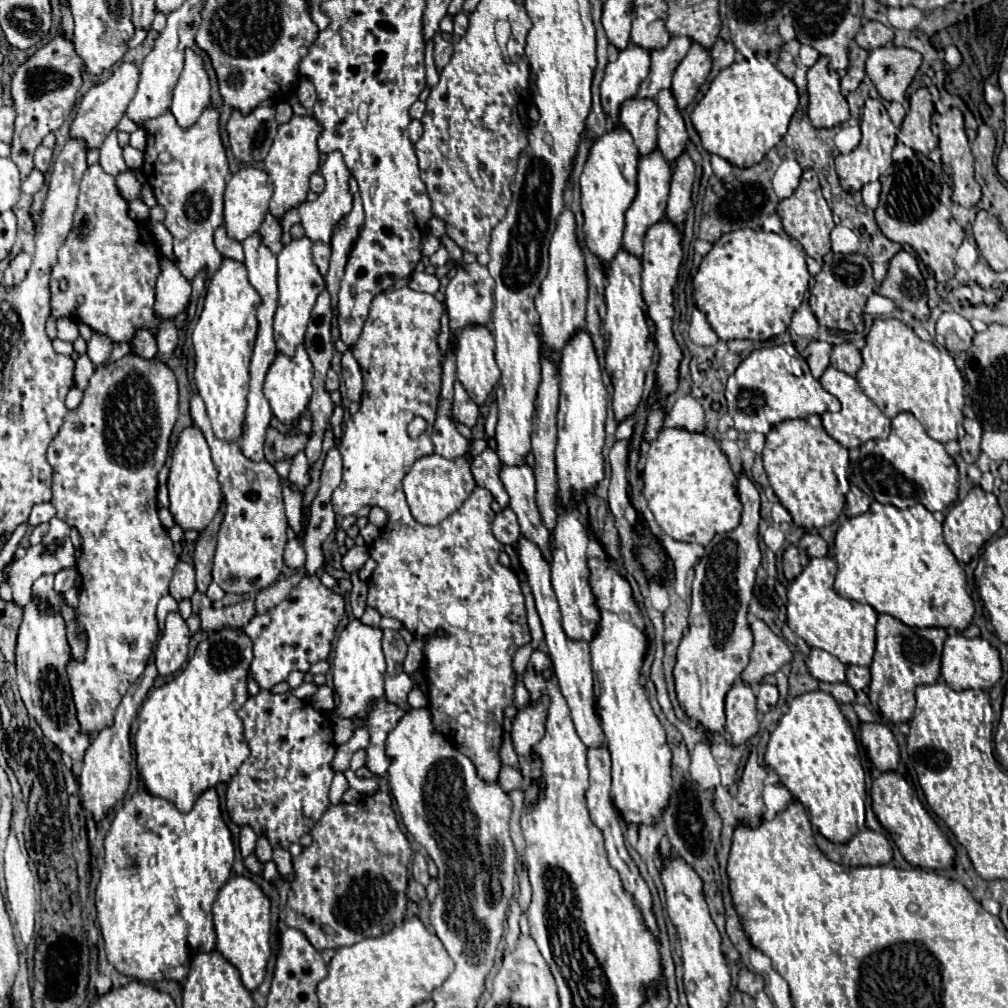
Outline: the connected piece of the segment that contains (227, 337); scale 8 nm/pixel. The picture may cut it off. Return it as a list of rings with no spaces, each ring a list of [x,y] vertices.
[[[224,259],[222,267],[210,277],[204,309],[192,331],[192,343],[196,353],[194,381],[200,397],[206,403],[214,435],[220,441],[228,443],[238,443],[242,439],[246,395],[248,395],[248,365],[258,329],[256,321],[258,303],[260,295],[256,293],[256,289],[252,289],[246,277],[246,267],[238,261]]]

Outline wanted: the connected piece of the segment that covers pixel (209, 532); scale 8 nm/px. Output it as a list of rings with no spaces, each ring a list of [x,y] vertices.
[[[222,509],[218,511],[218,515],[212,519],[212,523],[200,533],[196,547],[194,547],[194,569],[196,569],[196,587],[200,593],[206,593],[208,585],[212,583],[212,557],[214,557],[214,549],[216,549],[216,533],[222,521]]]

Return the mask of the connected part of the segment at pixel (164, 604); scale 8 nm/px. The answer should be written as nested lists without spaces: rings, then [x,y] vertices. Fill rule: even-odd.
[[[162,597],[158,601],[158,611],[156,611],[156,619],[158,619],[158,627],[160,631],[164,631],[164,619],[168,613],[178,611],[178,603],[174,601],[174,597]]]

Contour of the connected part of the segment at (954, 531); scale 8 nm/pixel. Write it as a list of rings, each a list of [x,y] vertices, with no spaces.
[[[974,487],[968,491],[968,495],[958,501],[944,519],[944,539],[956,559],[960,563],[968,563],[974,555],[980,553],[980,549],[986,545],[986,541],[1000,529],[1002,525],[1002,509],[998,505],[998,499],[994,493],[984,493],[980,487]]]

